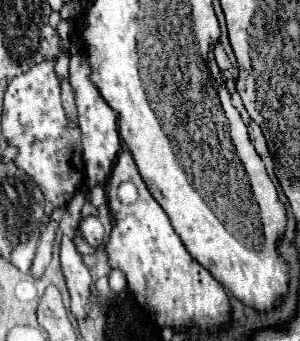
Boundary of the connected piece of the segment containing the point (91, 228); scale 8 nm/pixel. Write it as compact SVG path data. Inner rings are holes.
M92 215L82 217L80 223L78 223L78 231L76 231L76 233L78 233L88 245L92 245L92 247L96 247L96 249L102 247L104 227L102 227L102 223L100 223L96 217L92 217Z

